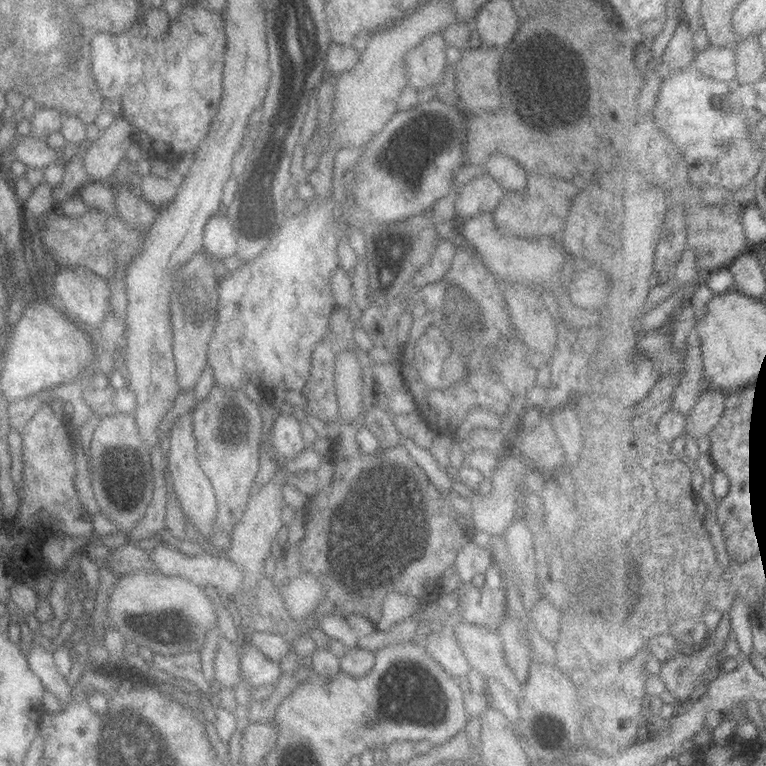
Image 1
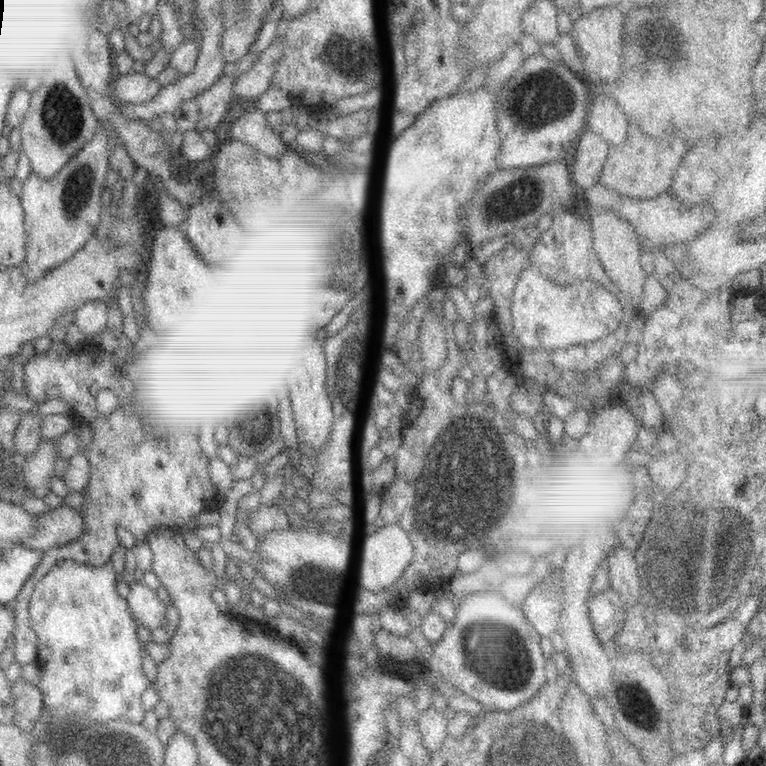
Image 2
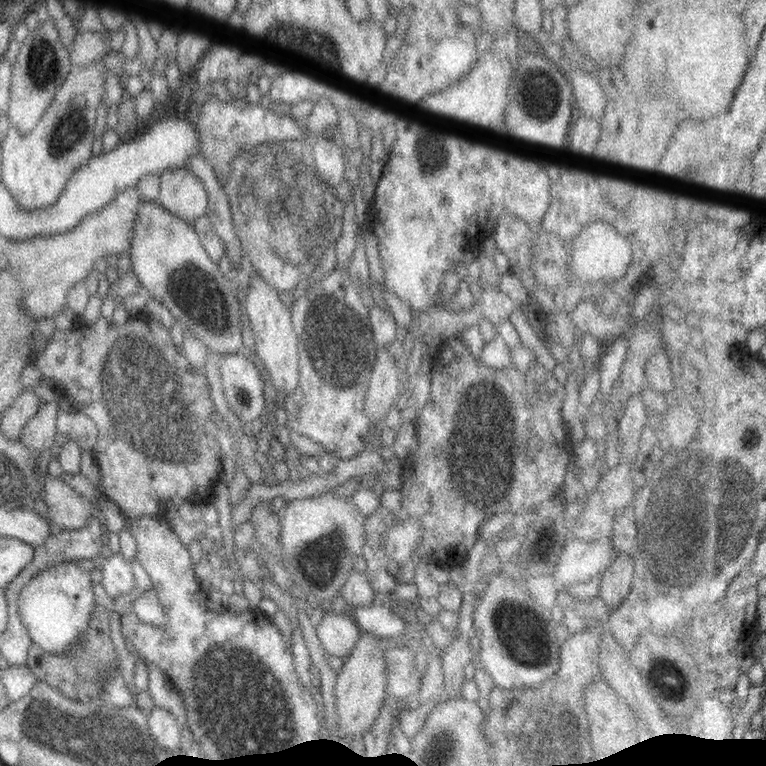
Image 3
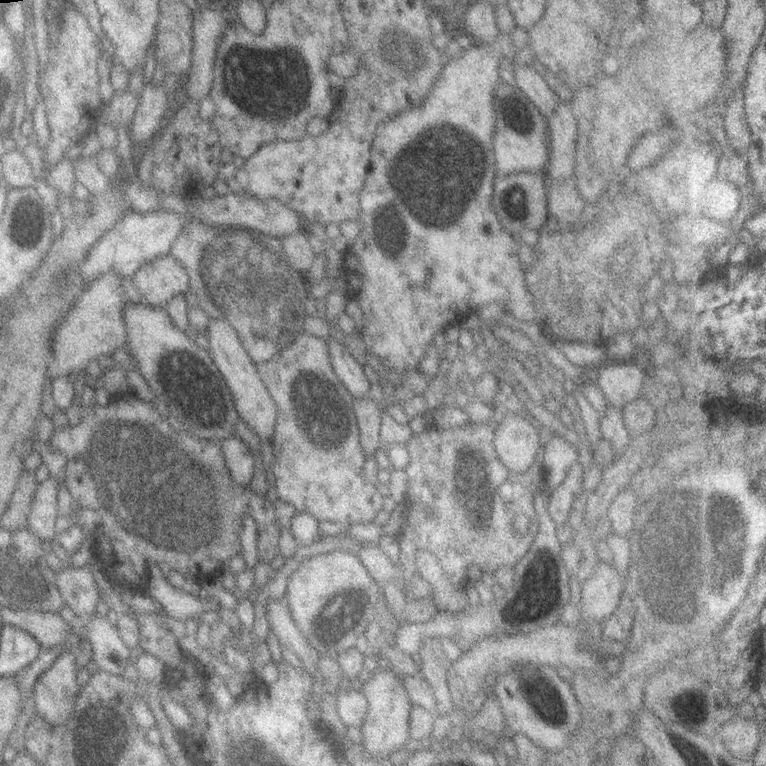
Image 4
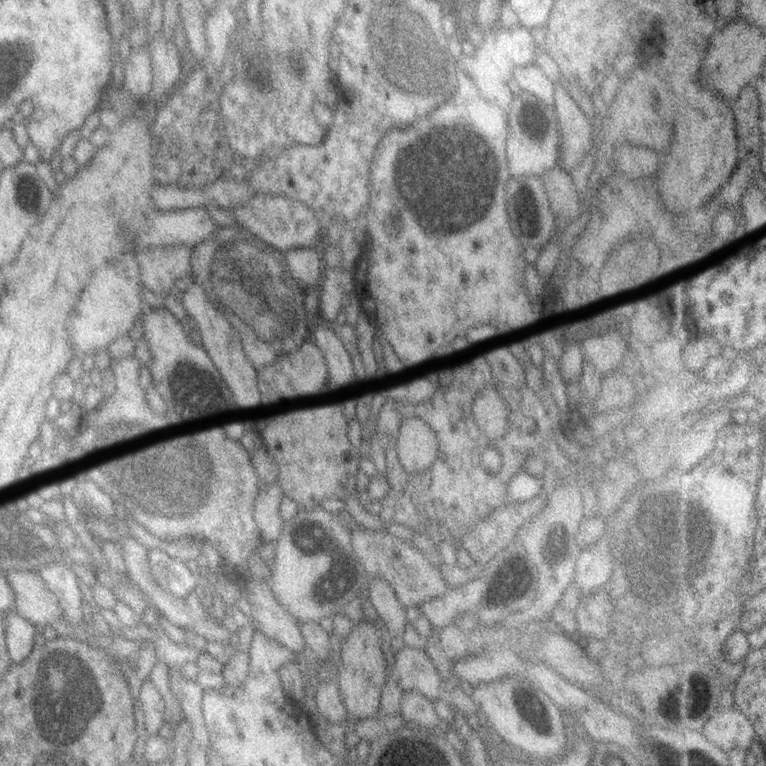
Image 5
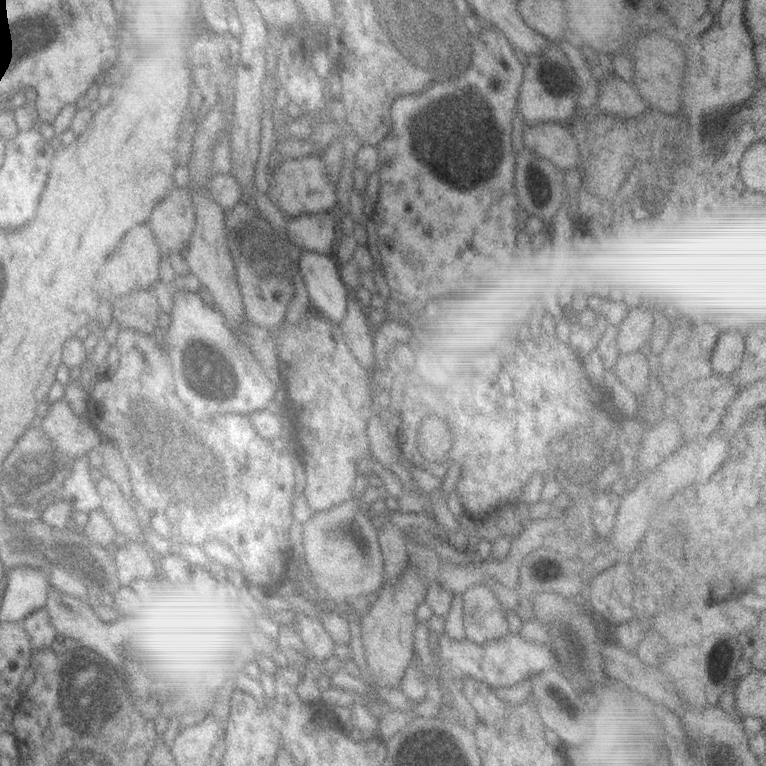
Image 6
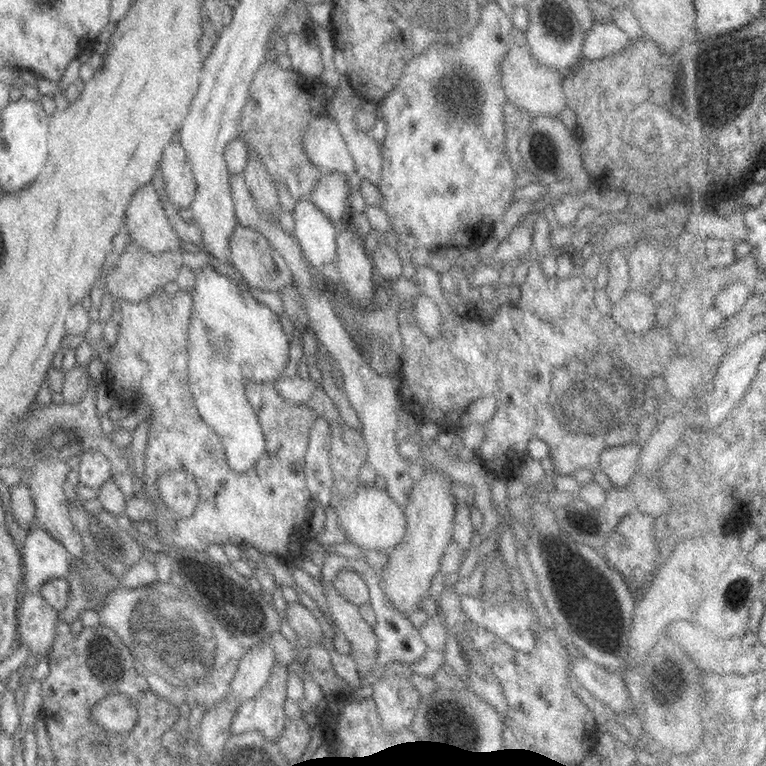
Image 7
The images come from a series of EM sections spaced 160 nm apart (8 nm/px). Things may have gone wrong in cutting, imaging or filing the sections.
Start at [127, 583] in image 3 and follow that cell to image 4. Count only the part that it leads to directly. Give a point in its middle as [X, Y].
[111, 655]

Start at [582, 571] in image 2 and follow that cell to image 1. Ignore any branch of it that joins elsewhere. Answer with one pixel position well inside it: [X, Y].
[481, 648]

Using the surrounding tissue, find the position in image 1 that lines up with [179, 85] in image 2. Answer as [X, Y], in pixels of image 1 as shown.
[48, 135]

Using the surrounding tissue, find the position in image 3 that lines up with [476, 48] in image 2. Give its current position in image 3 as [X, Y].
[464, 55]

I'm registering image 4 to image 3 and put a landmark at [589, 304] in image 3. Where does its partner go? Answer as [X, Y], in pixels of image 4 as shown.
[561, 367]

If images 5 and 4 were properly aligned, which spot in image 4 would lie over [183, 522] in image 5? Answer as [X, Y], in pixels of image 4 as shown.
[209, 553]

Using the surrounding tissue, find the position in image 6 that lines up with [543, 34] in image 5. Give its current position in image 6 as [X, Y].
[547, 6]

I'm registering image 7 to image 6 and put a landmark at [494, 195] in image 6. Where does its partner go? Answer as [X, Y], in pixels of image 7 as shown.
[493, 154]

